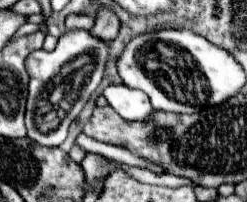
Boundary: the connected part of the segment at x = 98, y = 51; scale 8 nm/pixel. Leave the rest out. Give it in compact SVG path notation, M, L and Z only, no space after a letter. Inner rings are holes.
M68 30L64 36L60 36L54 52L36 50L26 58L26 70L30 76L28 106L26 106L28 138L32 138L42 146L60 146L66 140L68 126L72 124L72 120L78 118L88 98L102 82L106 56L108 56L108 42L92 38L90 32L84 30ZM82 54L90 56L90 62L74 62ZM58 114L62 114L62 126L54 128L52 120L58 118Z

